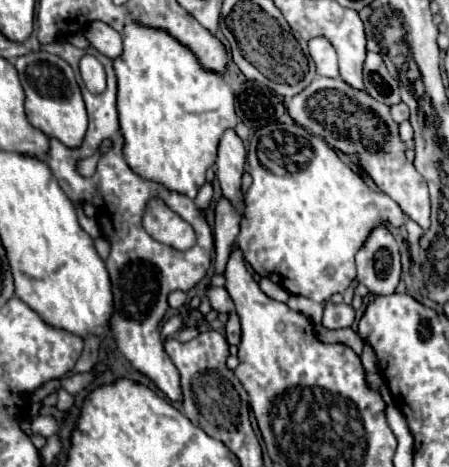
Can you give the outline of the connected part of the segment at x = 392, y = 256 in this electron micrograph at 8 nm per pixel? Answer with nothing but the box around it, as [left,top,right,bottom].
[357,224,401,294]

